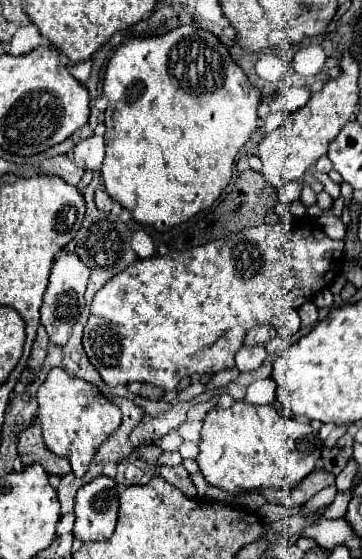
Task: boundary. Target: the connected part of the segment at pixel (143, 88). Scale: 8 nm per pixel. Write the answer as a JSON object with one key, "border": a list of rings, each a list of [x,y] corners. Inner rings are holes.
{"border":[[[189,24],[177,26],[163,36],[129,38],[127,42],[123,42],[115,50],[115,54],[111,56],[111,60],[107,64],[103,94],[109,100],[107,110],[105,110],[105,128],[107,130],[105,130],[105,160],[103,160],[103,168],[101,168],[103,186],[113,200],[121,202],[123,208],[129,208],[133,212],[133,218],[139,224],[151,224],[161,232],[189,220],[191,216],[195,216],[201,210],[207,210],[219,198],[219,194],[223,192],[223,188],[231,180],[233,162],[235,162],[237,152],[251,138],[251,134],[257,130],[257,108],[259,108],[259,102],[261,102],[261,92],[255,86],[251,86],[245,72],[231,58],[227,46],[223,46],[221,40],[215,34],[211,34],[209,30],[195,28],[195,26],[189,26]]]}

